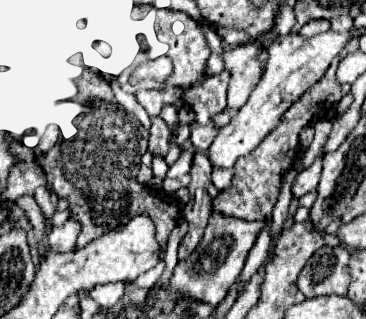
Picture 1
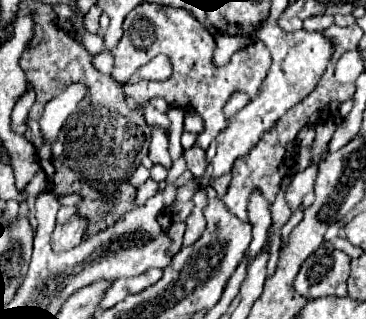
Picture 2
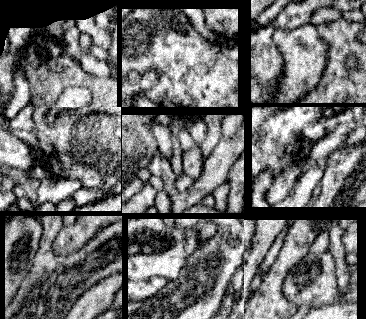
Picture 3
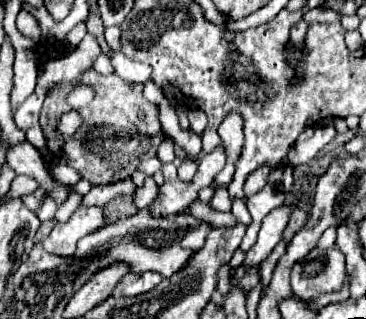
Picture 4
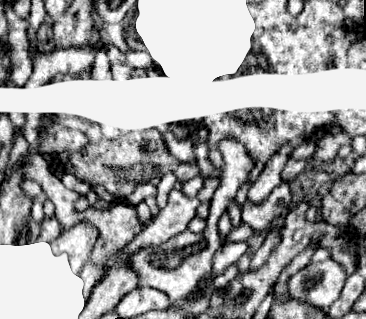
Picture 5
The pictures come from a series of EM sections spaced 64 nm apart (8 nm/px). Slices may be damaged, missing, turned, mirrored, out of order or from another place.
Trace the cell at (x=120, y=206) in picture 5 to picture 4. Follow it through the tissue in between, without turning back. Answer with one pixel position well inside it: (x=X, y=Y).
(x=122, y=208)

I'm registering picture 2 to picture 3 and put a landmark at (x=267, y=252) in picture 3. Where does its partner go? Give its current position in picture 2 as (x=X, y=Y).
(x=277, y=245)

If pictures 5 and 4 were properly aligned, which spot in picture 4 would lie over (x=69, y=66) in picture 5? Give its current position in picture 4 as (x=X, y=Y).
(x=70, y=79)

